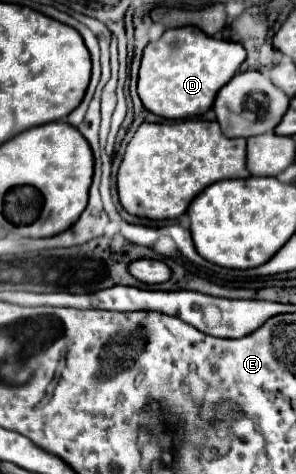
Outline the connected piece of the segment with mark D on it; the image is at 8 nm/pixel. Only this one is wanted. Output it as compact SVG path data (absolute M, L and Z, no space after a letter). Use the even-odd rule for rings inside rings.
M196 26L166 30L160 40L150 42L144 48L142 66L140 66L140 80L138 80L138 96L140 96L146 110L150 110L162 118L168 118L168 120L200 116L210 110L210 106L216 98L216 92L236 74L236 70L240 68L244 58L246 58L246 50L240 44L210 38Z

